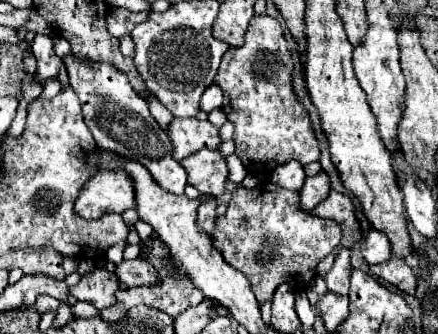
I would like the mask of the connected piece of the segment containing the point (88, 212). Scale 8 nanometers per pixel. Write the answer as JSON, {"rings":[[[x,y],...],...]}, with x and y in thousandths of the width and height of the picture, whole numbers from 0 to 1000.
{"rings":[[[233,515],[196,545],[196,569],[178,587],[174,629],[192,653],[228,653],[242,635],[297,629],[311,617],[311,569],[297,521],[279,515]]]}

